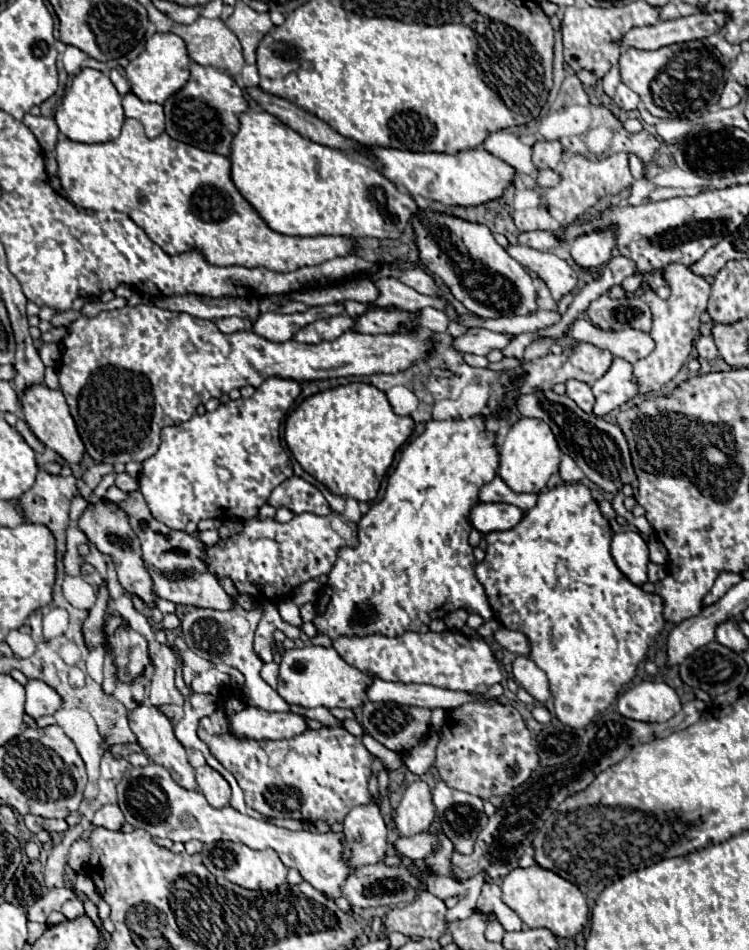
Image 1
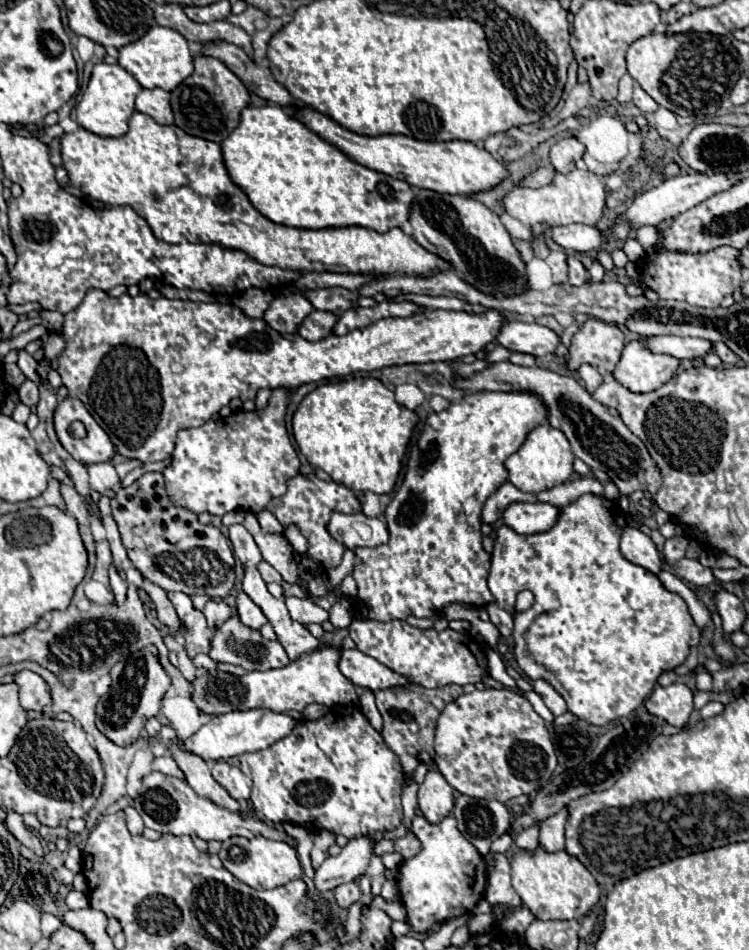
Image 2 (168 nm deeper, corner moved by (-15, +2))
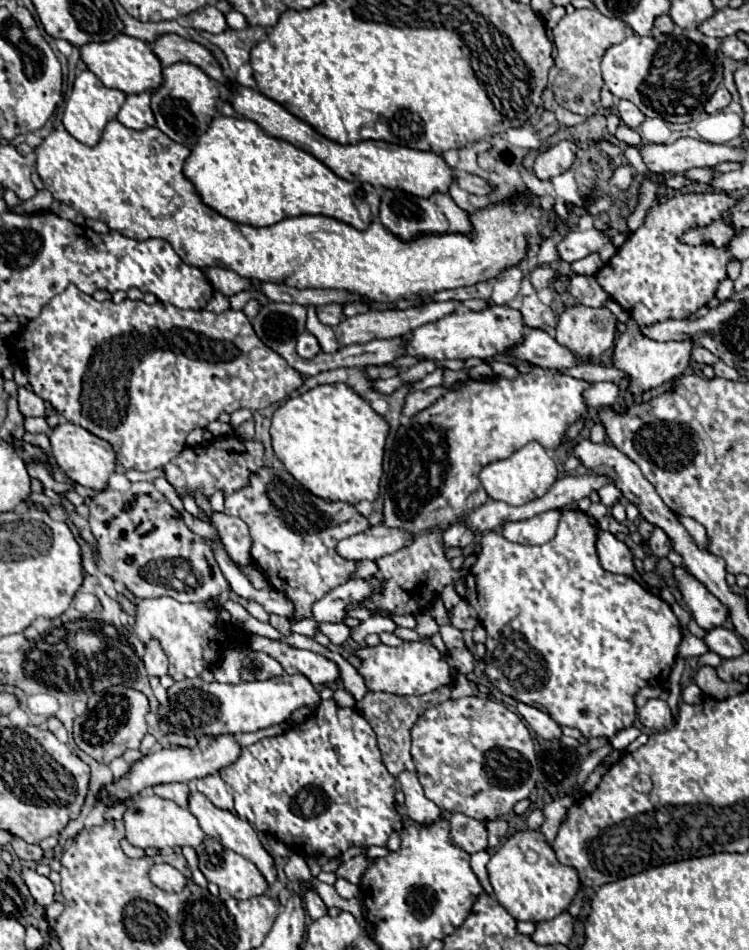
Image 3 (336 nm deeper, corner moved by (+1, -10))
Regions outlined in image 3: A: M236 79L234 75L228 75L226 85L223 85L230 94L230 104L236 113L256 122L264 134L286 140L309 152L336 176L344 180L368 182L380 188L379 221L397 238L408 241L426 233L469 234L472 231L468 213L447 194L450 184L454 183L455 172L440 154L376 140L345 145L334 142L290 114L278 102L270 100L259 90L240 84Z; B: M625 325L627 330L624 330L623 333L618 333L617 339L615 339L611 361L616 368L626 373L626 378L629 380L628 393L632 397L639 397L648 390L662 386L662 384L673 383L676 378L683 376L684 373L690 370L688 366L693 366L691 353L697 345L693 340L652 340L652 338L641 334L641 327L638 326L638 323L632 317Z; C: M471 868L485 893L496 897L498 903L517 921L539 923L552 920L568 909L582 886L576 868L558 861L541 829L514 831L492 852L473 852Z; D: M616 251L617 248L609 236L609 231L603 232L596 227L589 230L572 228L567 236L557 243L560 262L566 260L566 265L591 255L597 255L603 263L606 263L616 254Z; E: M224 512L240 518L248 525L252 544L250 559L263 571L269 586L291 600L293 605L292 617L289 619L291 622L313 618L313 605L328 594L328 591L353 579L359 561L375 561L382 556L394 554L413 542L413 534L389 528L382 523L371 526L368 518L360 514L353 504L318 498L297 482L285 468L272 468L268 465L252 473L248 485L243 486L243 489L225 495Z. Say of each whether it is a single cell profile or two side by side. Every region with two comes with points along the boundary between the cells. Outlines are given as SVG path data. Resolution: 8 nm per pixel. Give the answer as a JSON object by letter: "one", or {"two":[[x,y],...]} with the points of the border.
{"A":{"two":[[380,188],[398,188],[420,197],[427,197],[435,192],[446,193]]},"B":"one","C":{"two":[[491,852],[485,868],[493,894]]},"D":"one","E":{"two":[[371,526],[336,543],[336,551],[338,553],[346,558],[358,561]]}}

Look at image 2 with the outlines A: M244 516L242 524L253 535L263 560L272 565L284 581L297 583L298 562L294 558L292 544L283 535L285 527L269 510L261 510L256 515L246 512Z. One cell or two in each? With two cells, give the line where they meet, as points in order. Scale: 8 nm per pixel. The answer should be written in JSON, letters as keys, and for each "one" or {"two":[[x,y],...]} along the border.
{"A":{"two":[[255,515],[254,517],[258,525],[264,532],[282,534]]}}

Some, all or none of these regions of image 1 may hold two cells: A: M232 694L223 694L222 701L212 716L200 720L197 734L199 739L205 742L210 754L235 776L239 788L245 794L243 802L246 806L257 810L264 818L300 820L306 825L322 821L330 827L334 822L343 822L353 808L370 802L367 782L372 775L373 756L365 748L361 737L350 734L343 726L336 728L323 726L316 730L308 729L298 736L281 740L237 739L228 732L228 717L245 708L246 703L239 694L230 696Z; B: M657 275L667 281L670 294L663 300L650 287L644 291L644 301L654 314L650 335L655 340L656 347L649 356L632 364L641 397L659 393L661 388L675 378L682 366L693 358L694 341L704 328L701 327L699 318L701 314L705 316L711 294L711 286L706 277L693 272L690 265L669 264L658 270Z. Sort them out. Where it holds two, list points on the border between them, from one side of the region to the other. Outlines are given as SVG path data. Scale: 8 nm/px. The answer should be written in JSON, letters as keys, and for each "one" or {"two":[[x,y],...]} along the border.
{"A":"one","B":"one"}

